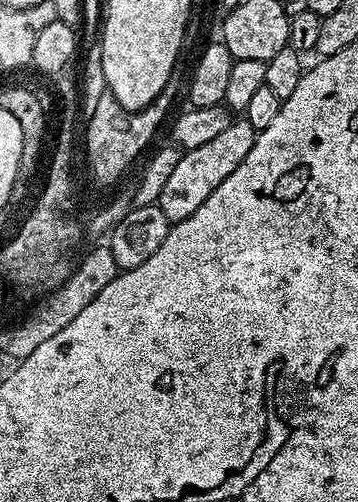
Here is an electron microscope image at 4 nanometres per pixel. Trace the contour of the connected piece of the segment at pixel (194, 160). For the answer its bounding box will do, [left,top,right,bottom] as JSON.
[155,116,257,224]

